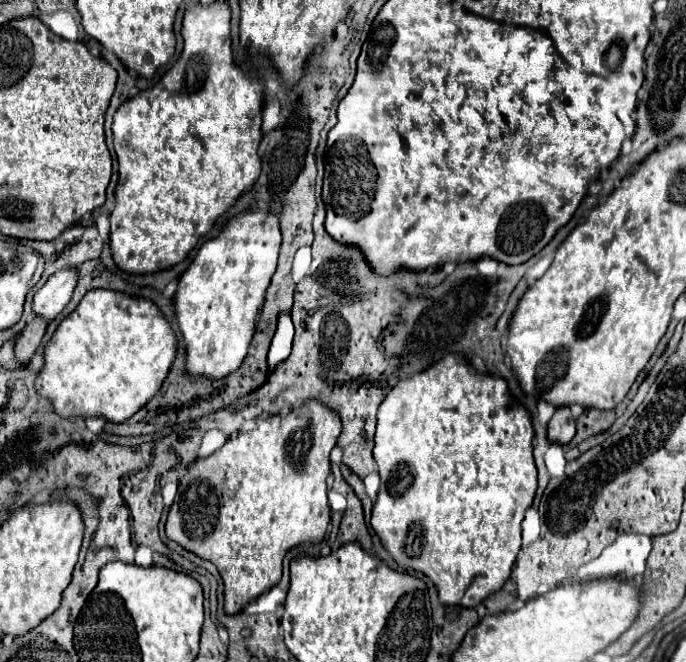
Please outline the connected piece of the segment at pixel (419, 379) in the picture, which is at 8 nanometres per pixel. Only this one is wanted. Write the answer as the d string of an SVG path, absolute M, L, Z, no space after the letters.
M455 354L445 356L437 364L423 370L421 374L415 374L411 378L401 380L387 394L383 404L379 406L373 456L375 456L375 462L379 466L381 488L379 488L379 496L377 496L377 502L373 506L373 514L371 514L371 528L381 538L381 544L385 546L385 550L393 556L393 560L405 572L411 572L411 574L421 572L423 576L427 576L433 582L433 586L437 588L441 604L475 608L487 596L491 596L493 592L499 592L503 588L505 580L509 578L511 568L513 568L515 558L517 558L517 552L521 548L521 520L523 520L525 510L531 506L535 490L537 490L537 468L535 468L535 462L533 462L531 442L533 442L531 416L525 408L521 408L519 404L513 402L509 388L507 388L507 382L503 378L487 374L487 372L477 374L471 368L469 360L465 360L463 356L455 356Z

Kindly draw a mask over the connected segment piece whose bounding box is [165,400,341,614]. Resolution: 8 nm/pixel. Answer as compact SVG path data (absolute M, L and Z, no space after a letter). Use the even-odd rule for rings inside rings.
M309 400L303 406L293 408L287 416L279 416L279 414L277 416L259 416L255 424L257 424L255 428L251 428L247 432L241 432L237 438L229 438L217 452L213 452L207 458L199 458L199 460L195 460L189 466L189 474L179 484L175 502L173 502L171 510L169 510L167 524L165 524L165 532L167 532L169 540L181 544L185 550L197 554L199 558L209 560L209 562L215 564L215 568L219 570L219 574L223 578L223 584L225 584L225 590L223 590L223 598L225 598L223 608L225 608L225 614L237 614L237 612L241 612L249 602L253 602L255 598L259 598L265 590L273 588L281 580L281 562L283 562L285 554L291 548L299 546L299 544L321 542L325 538L325 534L327 534L327 524L329 524L329 518L331 518L329 504L327 504L327 476L331 474L329 452L337 444L337 438L341 434L341 420L339 420L339 416L333 414L327 406L319 404L317 400Z

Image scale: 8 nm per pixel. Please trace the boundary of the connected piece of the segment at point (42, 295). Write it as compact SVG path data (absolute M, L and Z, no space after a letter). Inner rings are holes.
M63 268L53 274L41 290L33 296L33 312L45 320L53 320L71 300L77 284L77 272L71 268Z

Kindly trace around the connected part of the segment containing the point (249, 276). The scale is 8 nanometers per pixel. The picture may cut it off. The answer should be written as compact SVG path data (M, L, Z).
M247 210L225 224L221 234L205 242L175 292L175 318L185 342L185 372L191 378L219 380L235 372L247 356L255 320L271 284L281 246L279 220L267 210Z

